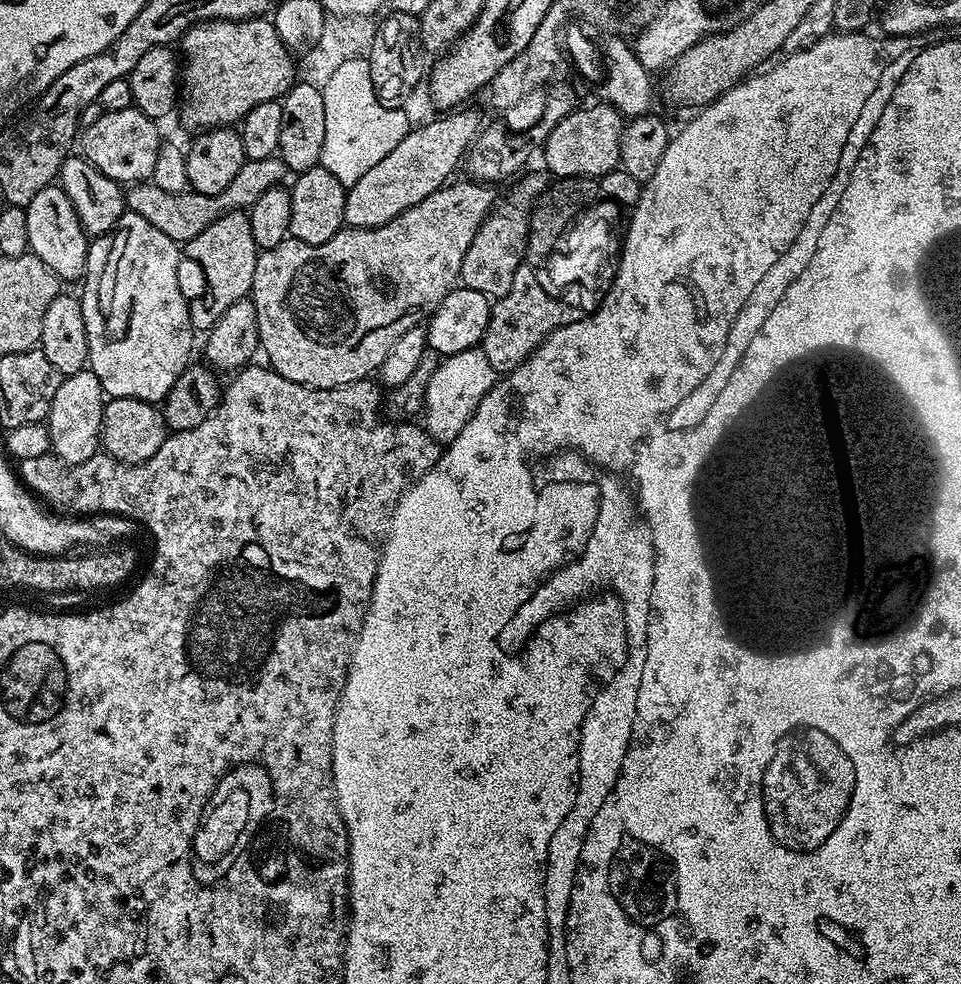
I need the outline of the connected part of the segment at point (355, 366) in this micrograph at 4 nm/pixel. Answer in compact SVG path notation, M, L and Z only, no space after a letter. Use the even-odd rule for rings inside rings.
M464 178L461 184L456 183L445 184L443 188L430 194L430 198L418 202L418 206L410 206L410 210L398 214L398 218L394 218L377 228L349 228L345 226L334 234L334 238L321 244L307 244L301 240L289 238L278 246L263 249L257 255L250 299L254 302L254 314L258 318L260 348L262 352L268 355L268 360L272 363L269 364L271 371L277 372L279 376L290 382L301 384L307 388L341 388L359 380L369 379L373 375L370 370L370 362L344 362L344 356L352 356L352 348L358 344L362 334L368 332L370 328L376 328L376 326L382 326L382 324L394 320L402 310L406 310L406 308L410 308L422 300L432 300L432 298L436 300L442 292L452 291L460 279L462 258L466 258L466 250L470 250L470 242L474 242L474 234L480 229L484 217L492 211L498 199L498 192L492 189L495 187L489 186L487 183L477 182L471 178Z

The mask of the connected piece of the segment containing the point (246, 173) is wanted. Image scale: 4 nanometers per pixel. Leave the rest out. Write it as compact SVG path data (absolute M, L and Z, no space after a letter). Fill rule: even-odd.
M279 155L245 160L242 170L238 170L238 174L234 174L230 186L226 186L226 190L222 190L218 194L211 196L191 190L167 192L156 184L145 182L131 185L127 189L126 208L127 211L146 218L146 222L150 222L150 226L158 226L158 230L162 230L162 234L166 234L166 238L177 242L187 242L198 238L198 234L202 234L202 230L206 230L206 226L210 226L210 222L217 220L223 212L251 208L254 202L258 202L258 198L262 198L262 194L266 194L266 190L283 185L285 183L284 176L286 177L286 169Z

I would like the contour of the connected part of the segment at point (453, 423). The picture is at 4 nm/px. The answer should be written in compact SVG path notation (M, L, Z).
M483 347L467 348L453 356L443 357L434 370L434 378L430 378L430 386L426 386L426 394L422 398L424 404L423 427L427 428L437 444L447 446L458 438L462 426L470 422L470 418L478 410L478 402L486 398L486 394L496 385L498 374L494 366L486 358Z

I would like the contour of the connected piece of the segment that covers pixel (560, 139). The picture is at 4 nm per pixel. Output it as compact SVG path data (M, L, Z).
M597 102L573 108L558 126L548 131L548 136L542 141L544 148L544 164L553 177L590 176L601 178L606 173L615 170L620 164L621 136L624 127L622 114L611 104Z

